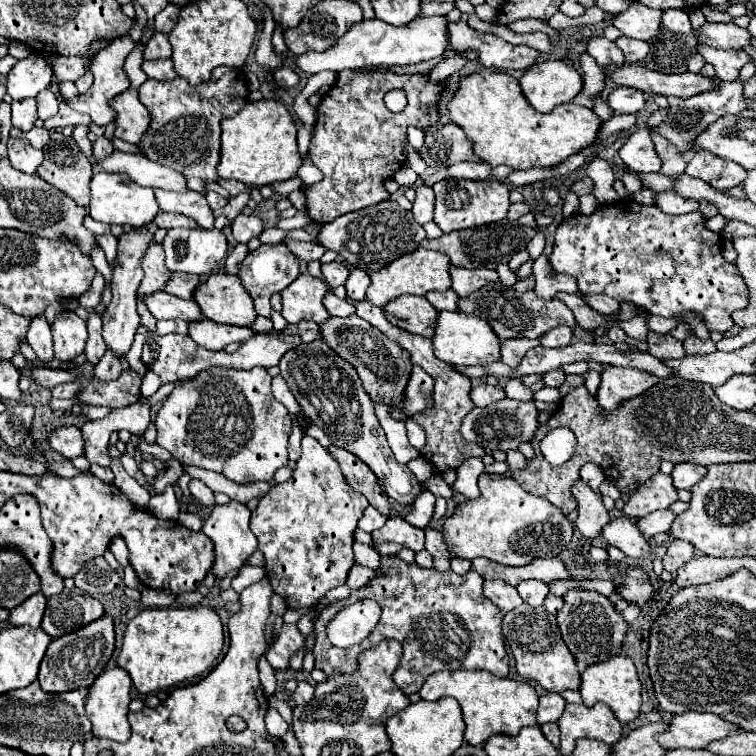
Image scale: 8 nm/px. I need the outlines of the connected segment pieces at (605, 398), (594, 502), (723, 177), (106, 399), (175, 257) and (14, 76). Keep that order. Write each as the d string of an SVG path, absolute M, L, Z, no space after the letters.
M604 367L600 375L602 383L598 389L598 403L604 411L616 411L622 401L628 401L658 383L658 377L648 371L624 367Z
M584 479L572 485L572 495L578 503L576 527L586 539L594 539L602 533L602 527L610 521L610 515L602 503L602 495L592 491Z
M708 151L694 153L694 157L688 161L686 173L694 179L702 179L704 183L712 185L714 189L736 187L746 177L746 171L740 165L734 165L726 159L714 157Z
M124 369L122 375L114 381L88 381L84 389L78 393L78 399L88 405L104 405L104 407L126 407L136 403L140 395L142 375L134 369Z
M170 229L162 247L170 271L210 275L226 257L228 241L220 229Z
M28 55L16 61L8 73L8 95L12 99L36 97L52 81L52 69L42 55Z

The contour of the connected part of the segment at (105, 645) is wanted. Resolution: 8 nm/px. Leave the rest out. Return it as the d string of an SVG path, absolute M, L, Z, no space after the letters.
M104 615L98 621L92 621L90 625L74 633L52 639L44 655L44 661L40 663L40 673L38 673L42 691L62 693L62 691L90 687L94 679L104 671L106 663L112 657L112 651L114 651L114 623L110 615Z

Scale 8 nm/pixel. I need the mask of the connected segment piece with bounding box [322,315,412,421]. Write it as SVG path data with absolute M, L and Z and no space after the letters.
M350 315L346 319L330 317L326 323L322 323L322 339L332 345L332 349L344 357L348 363L352 363L364 383L364 389L368 391L372 401L382 401L390 407L392 419L404 421L400 417L400 401L404 397L404 389L408 385L408 377L412 371L412 363L408 353L394 341L390 341L384 333L380 333L376 327L372 327L368 321L364 321L358 315Z

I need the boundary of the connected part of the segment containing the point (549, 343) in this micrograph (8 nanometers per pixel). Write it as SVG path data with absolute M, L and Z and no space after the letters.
M554 327L544 337L540 337L540 343L546 349L558 349L558 347L570 345L572 335L574 335L574 329L572 327Z

